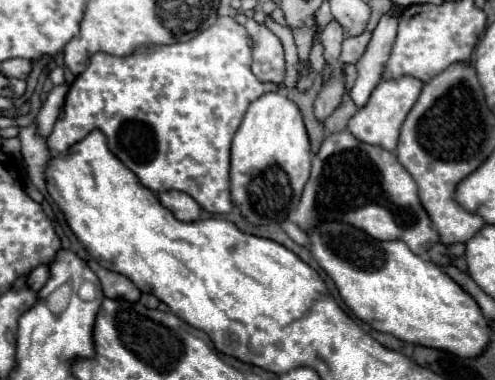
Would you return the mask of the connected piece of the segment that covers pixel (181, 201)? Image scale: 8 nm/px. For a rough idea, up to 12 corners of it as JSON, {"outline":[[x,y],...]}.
{"outline":[[179,191],[159,195],[175,219],[191,223],[201,215],[193,197]]}

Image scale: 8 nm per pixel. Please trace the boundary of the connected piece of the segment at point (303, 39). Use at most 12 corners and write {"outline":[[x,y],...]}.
{"outline":[[303,25],[293,31],[301,61],[307,61],[313,29]]}

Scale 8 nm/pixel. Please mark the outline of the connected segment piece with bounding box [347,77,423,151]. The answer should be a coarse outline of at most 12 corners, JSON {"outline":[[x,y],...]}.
{"outline":[[383,81],[349,119],[349,133],[395,151],[423,83]]}

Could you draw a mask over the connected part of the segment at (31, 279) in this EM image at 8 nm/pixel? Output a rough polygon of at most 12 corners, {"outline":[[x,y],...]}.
{"outline":[[47,265],[33,269],[27,287],[39,291],[47,281]]}

